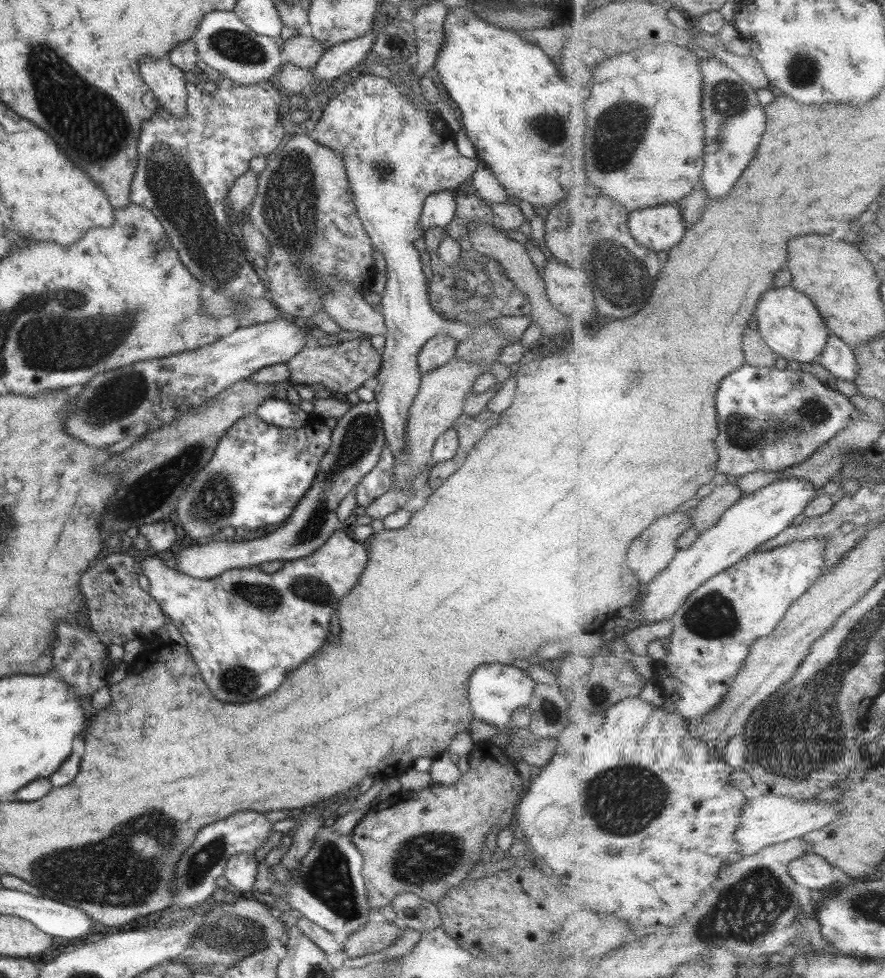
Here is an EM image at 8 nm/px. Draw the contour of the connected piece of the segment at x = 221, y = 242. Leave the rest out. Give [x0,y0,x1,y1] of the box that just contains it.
[128,81,283,306]

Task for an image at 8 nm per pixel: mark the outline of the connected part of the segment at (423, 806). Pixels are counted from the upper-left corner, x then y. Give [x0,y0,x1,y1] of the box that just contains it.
[351,740,526,911]

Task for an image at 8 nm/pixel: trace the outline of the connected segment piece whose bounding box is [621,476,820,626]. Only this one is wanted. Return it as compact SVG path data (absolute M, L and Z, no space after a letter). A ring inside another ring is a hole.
M790 476L768 484L757 492L746 494L725 511L715 526L703 532L691 548L678 549L672 563L658 574L656 580L646 585L643 604L635 603L621 615L629 620L630 626L633 622L639 624L640 621L641 625L648 625L671 619L706 580L741 562L762 544L793 525L795 516L804 514L819 493L808 480Z

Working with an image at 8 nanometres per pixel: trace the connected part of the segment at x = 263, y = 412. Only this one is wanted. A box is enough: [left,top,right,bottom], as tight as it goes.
[254,397,309,428]

